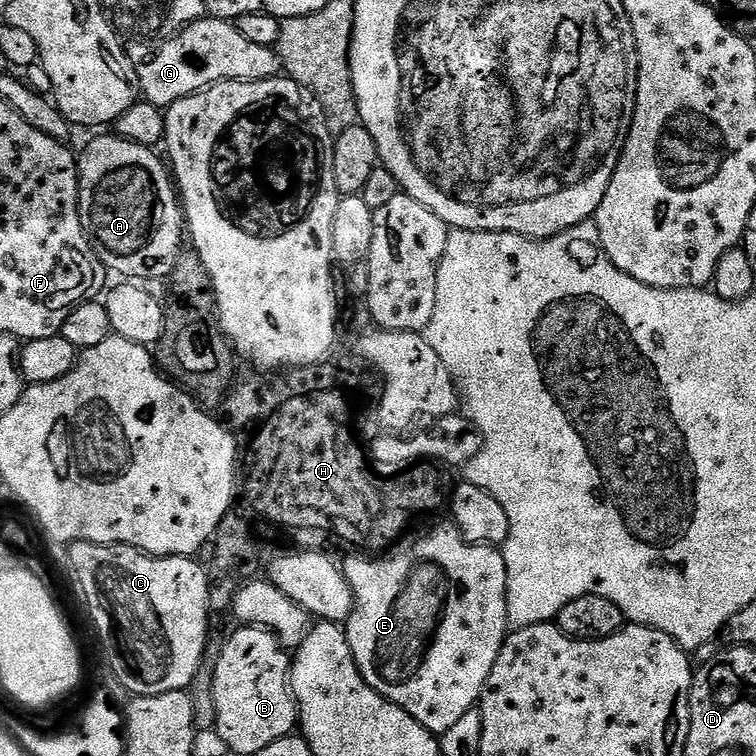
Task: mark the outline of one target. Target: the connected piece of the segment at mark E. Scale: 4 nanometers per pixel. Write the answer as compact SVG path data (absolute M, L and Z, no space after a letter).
M452 522L440 524L437 528L430 529L425 536L418 537L413 544L406 544L393 547L391 551L379 558L369 558L364 554L352 554L349 555L352 557L348 561L343 561L344 576L352 591L352 612L346 621L346 631L350 650L354 654L358 670L366 683L375 692L382 694L402 710L406 710L406 714L413 716L428 732L442 734L446 730L450 730L450 726L459 722L462 719L462 714L473 711L479 705L480 695L486 686L486 678L490 678L490 670L494 670L494 662L498 662L498 654L509 635L506 562L503 551L499 547L487 544L468 544Z

